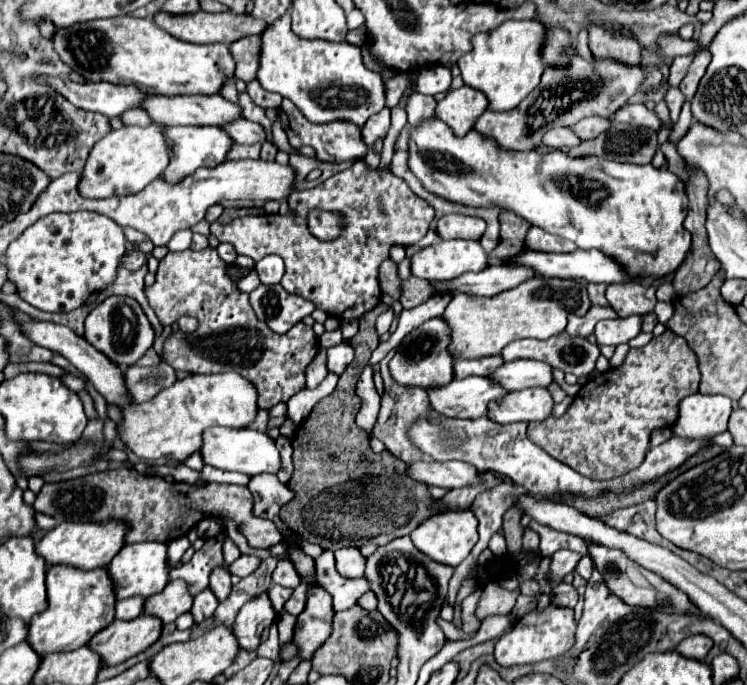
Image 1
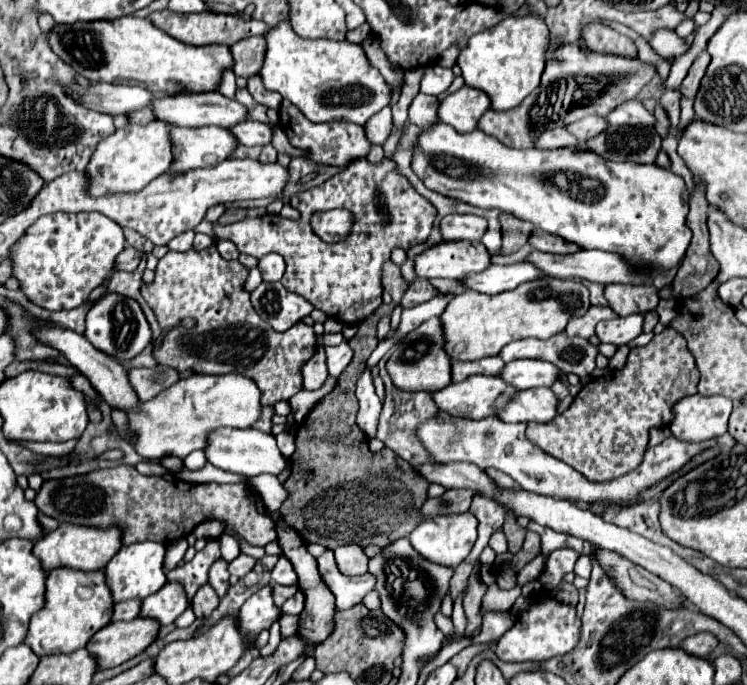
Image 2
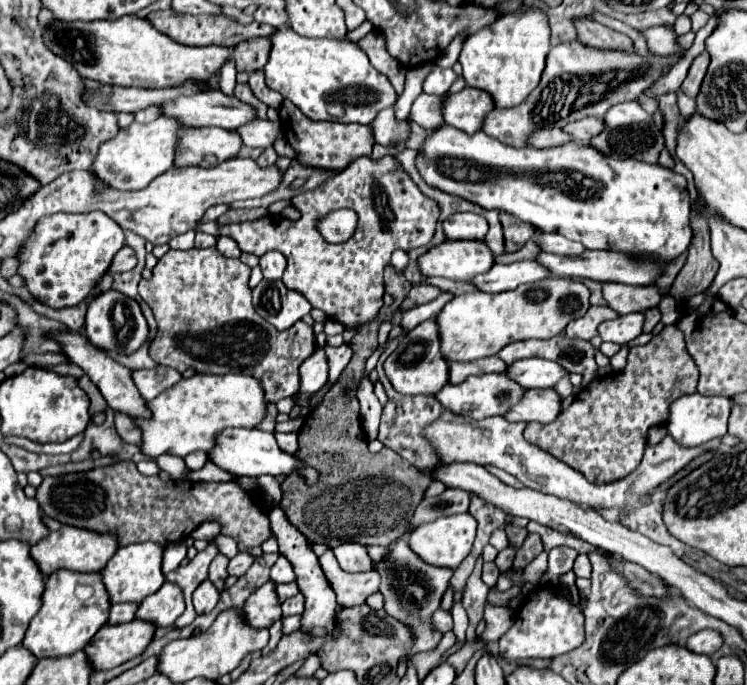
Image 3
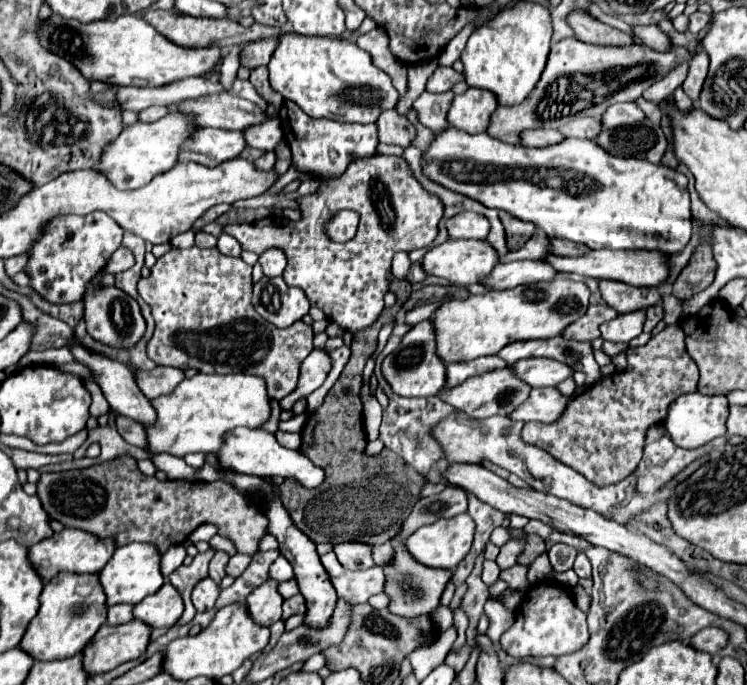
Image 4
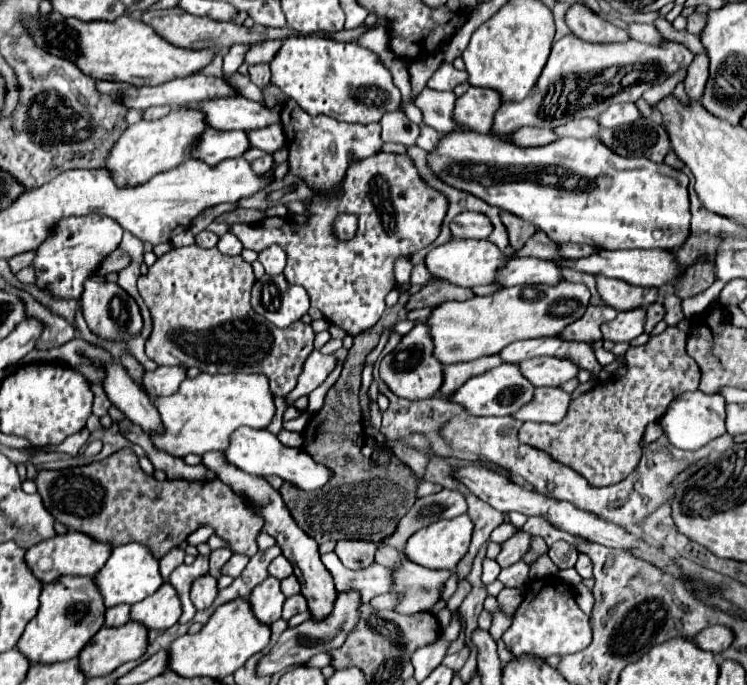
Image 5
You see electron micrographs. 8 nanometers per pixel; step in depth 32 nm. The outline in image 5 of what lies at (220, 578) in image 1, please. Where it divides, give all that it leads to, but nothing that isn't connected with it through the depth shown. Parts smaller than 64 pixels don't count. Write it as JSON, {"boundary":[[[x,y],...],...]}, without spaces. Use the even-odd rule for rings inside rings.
{"boundary":[[[226,548],[212,550],[212,554],[210,554],[210,574],[212,574],[216,580],[220,580],[220,576],[222,576],[222,566],[230,560],[230,556],[232,556],[232,552],[226,550]]]}

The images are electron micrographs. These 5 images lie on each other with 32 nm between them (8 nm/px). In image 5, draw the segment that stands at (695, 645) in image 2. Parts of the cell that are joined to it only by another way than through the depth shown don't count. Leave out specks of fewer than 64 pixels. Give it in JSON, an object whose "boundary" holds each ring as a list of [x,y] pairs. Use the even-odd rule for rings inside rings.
{"boundary":[[[708,626],[706,630],[698,632],[692,642],[702,650],[718,654],[726,650],[726,646],[730,646],[730,630],[726,630],[724,626]]]}

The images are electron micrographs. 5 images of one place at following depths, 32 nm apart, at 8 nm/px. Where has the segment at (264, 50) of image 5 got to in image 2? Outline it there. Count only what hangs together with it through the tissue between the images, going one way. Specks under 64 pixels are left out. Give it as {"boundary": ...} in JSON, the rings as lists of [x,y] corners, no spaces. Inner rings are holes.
{"boundary":[[[250,36],[230,46],[234,56],[234,74],[252,78],[262,68],[262,36]]]}

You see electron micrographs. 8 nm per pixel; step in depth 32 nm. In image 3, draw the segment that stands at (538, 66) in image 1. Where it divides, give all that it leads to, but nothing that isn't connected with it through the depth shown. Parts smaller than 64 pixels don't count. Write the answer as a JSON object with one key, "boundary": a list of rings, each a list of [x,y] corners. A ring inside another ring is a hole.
{"boundary":[[[522,6],[518,12],[504,14],[478,34],[472,34],[460,52],[462,76],[468,86],[484,90],[492,96],[496,108],[518,106],[540,82],[546,54],[550,48],[550,26],[542,10]]]}

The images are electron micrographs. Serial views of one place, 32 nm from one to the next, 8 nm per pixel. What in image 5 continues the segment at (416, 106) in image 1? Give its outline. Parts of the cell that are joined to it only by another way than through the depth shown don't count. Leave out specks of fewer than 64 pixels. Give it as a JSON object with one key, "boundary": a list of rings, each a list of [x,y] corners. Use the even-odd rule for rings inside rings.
{"boundary":[[[424,88],[416,96],[414,104],[422,112],[422,122],[434,128],[436,132],[444,134],[446,130],[458,130],[458,126],[454,126],[454,120],[450,118],[454,98],[456,98],[454,92],[436,92],[436,90]]]}

